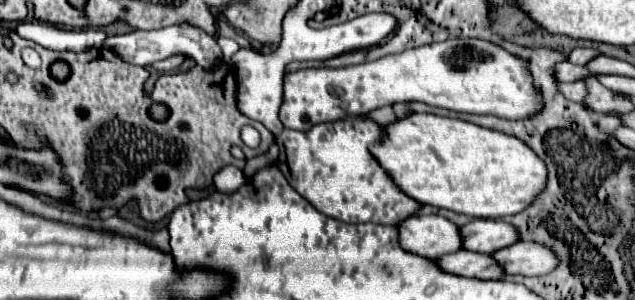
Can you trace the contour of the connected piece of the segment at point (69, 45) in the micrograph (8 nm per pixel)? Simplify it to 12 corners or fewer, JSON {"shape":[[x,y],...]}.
{"shape":[[19,23],[17,33],[51,51],[99,49],[101,29],[65,31]]}

